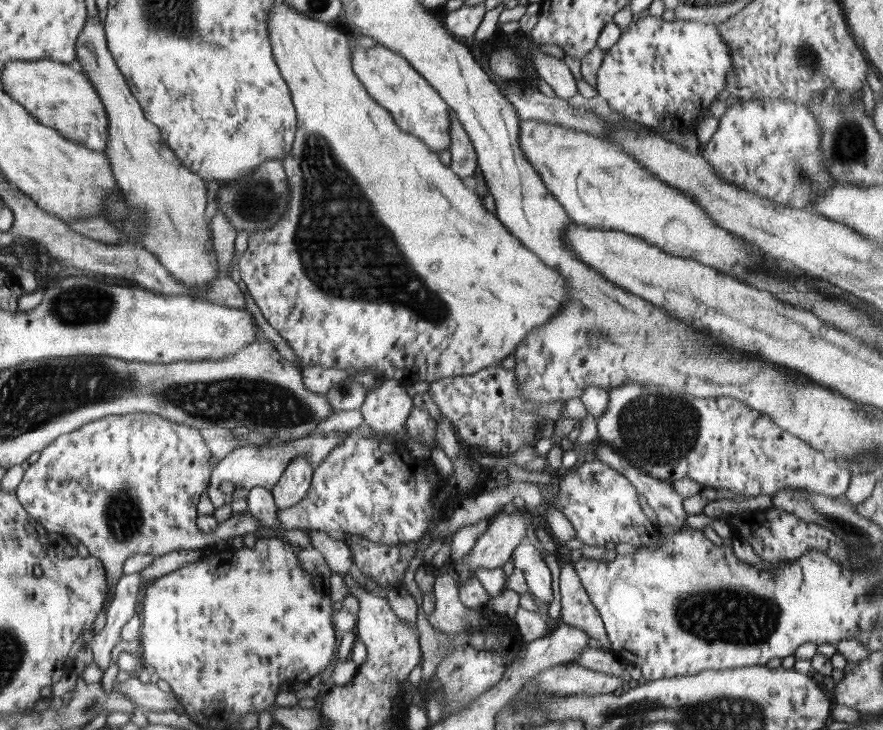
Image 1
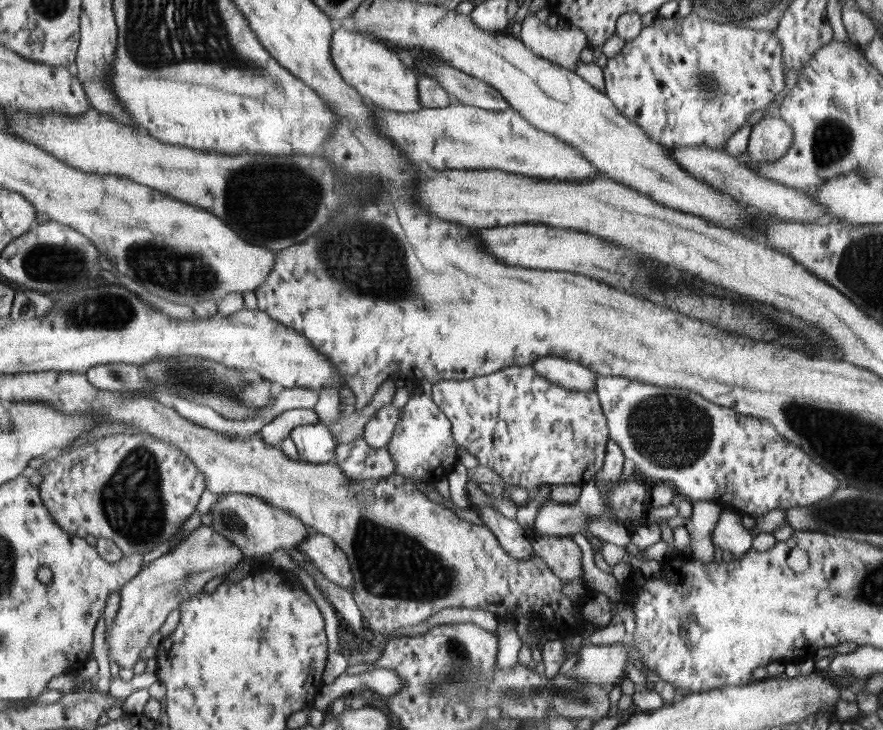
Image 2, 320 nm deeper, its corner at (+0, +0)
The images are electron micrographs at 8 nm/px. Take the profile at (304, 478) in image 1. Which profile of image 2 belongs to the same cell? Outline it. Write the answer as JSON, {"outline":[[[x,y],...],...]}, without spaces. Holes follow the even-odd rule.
{"outline":[[[316,421],[315,424],[298,426],[290,432],[300,458],[305,463],[325,464],[334,462],[336,440],[329,428]]]}

